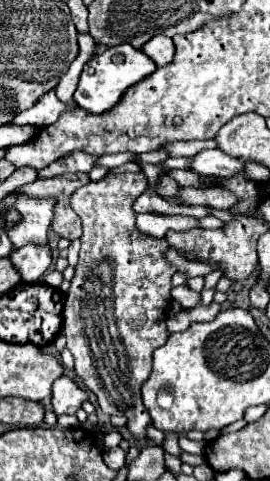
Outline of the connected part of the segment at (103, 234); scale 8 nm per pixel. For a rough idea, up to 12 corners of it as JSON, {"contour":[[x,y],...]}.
{"contour":[[143,173],[71,195],[63,309],[75,373],[147,441],[139,391],[175,267],[141,235]]}

